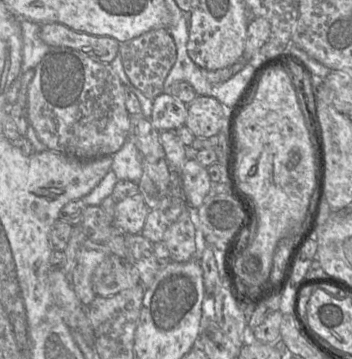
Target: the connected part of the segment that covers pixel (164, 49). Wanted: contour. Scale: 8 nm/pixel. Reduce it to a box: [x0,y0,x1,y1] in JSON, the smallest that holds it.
[119,29,176,100]

